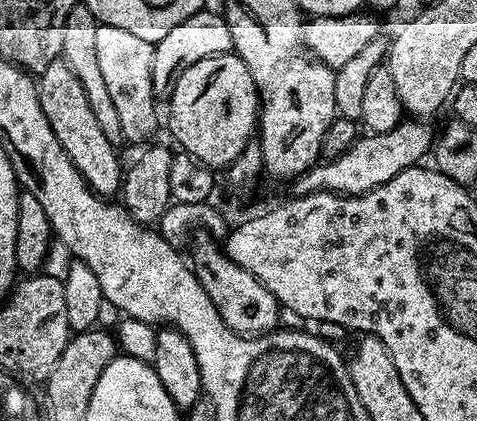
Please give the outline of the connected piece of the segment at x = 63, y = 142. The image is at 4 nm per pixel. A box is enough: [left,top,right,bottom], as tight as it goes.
[37,58,124,198]

